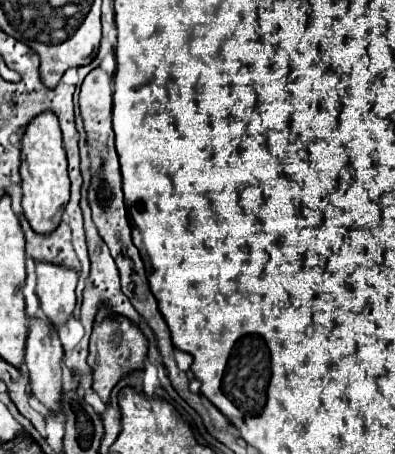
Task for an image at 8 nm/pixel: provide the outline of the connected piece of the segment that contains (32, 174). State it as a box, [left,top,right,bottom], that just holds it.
[21,110,69,232]

